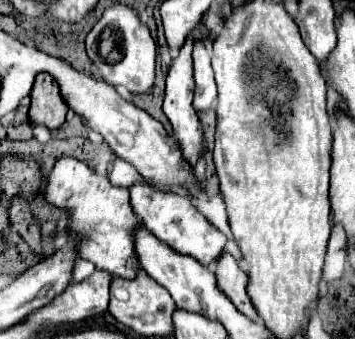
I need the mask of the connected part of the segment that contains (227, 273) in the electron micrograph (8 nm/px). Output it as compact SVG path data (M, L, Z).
M225 252L215 264L215 276L219 288L231 298L235 308L245 316L249 316L251 320L259 320L259 314L247 294L247 284L249 284L247 274L237 266L235 258L229 252Z

